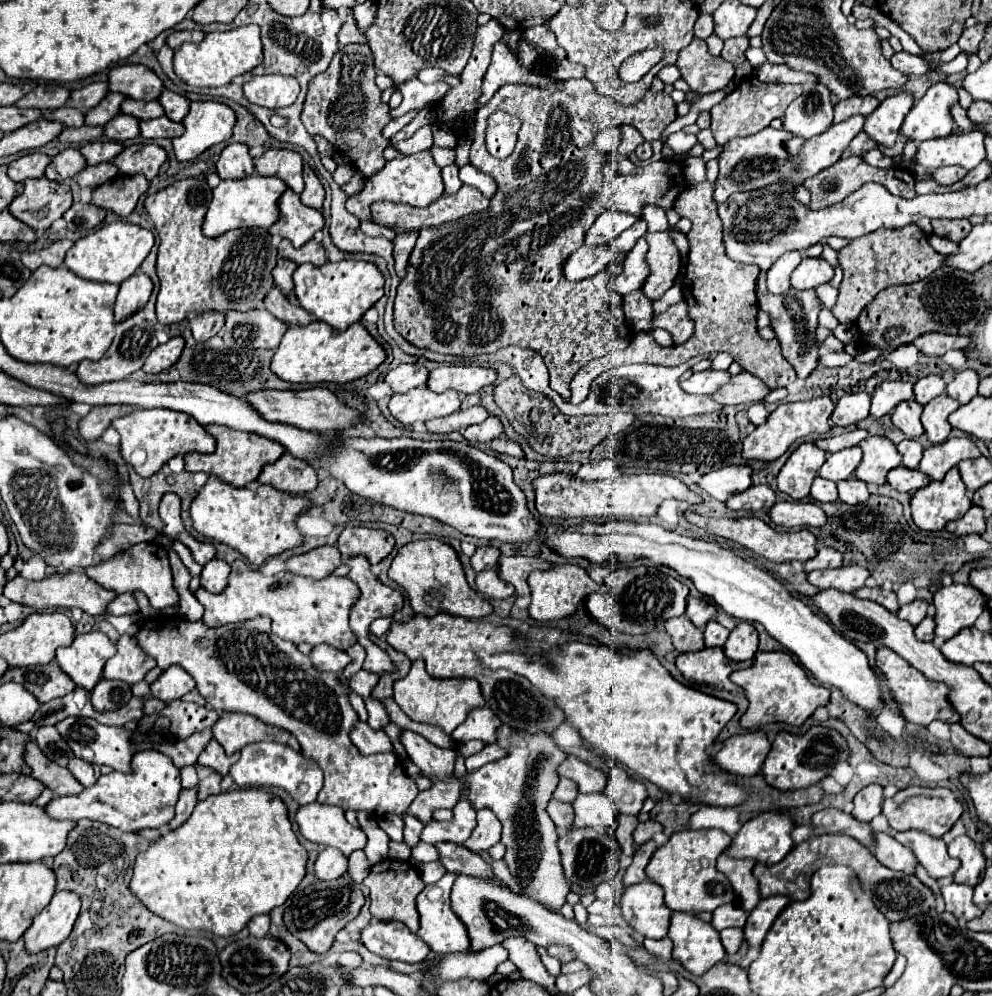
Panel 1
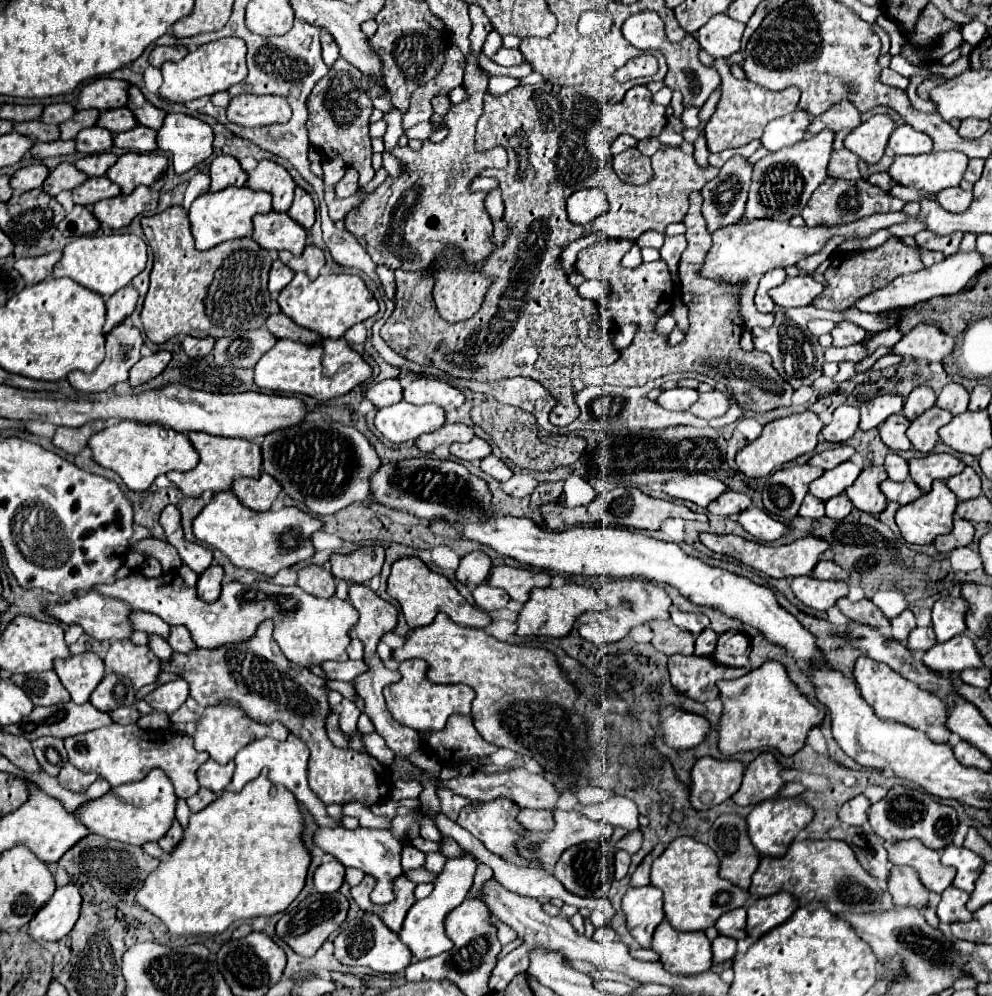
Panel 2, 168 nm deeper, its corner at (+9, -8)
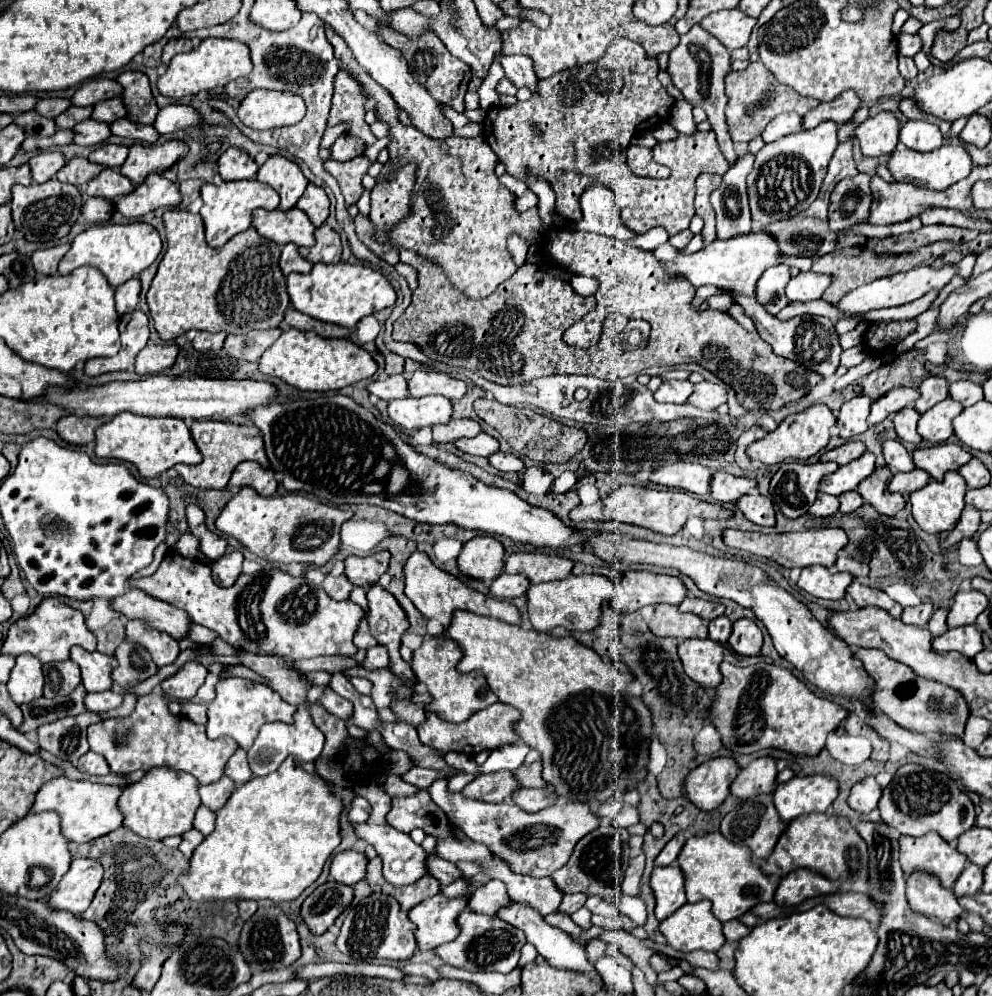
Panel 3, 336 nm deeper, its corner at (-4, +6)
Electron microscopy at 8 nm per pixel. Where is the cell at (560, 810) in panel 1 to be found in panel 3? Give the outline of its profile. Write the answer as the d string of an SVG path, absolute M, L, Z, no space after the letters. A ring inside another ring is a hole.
M546 786L546 788L518 788L510 796L526 812L540 812L556 802L556 794L554 794L554 790L550 790L550 786Z

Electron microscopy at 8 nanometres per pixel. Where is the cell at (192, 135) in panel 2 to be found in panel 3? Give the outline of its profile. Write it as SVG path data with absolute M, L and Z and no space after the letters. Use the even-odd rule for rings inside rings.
M172 104L158 112L154 124L158 134L168 134L174 130L184 130L186 126L198 126L198 112L190 106Z

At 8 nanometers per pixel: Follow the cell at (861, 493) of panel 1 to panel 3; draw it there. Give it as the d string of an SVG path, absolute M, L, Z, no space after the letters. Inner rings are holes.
M850 490L850 494L838 496L838 500L840 500L840 508L838 508L840 514L852 514L854 510L858 510L864 504L862 496L856 490Z

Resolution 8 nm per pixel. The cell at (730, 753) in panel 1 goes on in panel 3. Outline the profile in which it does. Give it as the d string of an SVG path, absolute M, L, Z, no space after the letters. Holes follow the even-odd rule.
M712 758L694 768L684 780L686 798L704 812L718 808L730 794L730 784L740 768L732 758Z

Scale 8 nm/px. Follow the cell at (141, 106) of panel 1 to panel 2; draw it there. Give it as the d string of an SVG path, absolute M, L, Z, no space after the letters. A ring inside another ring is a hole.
M113 108L113 110L103 110L97 126L111 130L113 134L117 132L125 132L137 126L137 118L133 116L133 112L129 108Z

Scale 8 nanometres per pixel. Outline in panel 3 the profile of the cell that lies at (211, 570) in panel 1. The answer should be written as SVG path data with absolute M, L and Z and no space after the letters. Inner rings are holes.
M228 550L220 560L212 566L212 578L218 586L232 586L236 578L242 574L242 552L240 550Z

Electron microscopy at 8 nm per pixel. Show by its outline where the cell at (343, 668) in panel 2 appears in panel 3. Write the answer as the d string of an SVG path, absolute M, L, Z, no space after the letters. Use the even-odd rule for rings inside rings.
M374 646L368 650L368 656L364 660L364 666L368 666L368 670L378 670L378 668L388 668L390 666L390 656L386 646Z

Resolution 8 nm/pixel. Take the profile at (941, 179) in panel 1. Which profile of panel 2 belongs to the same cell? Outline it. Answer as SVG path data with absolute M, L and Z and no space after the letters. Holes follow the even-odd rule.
M959 186L955 188L945 188L945 190L939 190L935 194L935 200L949 212L963 212L971 200L973 200L973 194L971 192L965 192L961 190Z

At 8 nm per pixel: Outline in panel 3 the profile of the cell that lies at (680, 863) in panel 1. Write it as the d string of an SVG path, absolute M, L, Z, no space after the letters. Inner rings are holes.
M720 832L694 836L682 848L678 866L686 876L686 898L688 902L710 900L712 914L720 922L728 922L750 912L758 902L772 902L778 882L772 882L754 862L752 852L746 846L728 842Z

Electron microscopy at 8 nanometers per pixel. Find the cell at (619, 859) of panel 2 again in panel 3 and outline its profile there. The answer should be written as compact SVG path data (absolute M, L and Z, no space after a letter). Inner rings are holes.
M644 854L636 856L626 874L624 874L624 880L622 880L622 892L628 894L628 896L640 896L640 878L642 878L642 872L644 872Z

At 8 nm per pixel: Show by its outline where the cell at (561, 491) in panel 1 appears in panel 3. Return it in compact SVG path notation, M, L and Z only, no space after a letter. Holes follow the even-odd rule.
M620 486L618 490L614 490L612 494L608 494L606 498L598 500L592 506L576 506L570 512L570 518L574 522L584 522L584 520L594 520L594 522L620 522L620 524L634 524L634 526L642 526L648 528L652 532L664 534L664 536L674 536L678 534L686 520L690 516L698 516L698 518L730 518L734 512L722 508L720 504L710 504L710 502L702 502L696 500L692 496L688 496L686 492L676 492L676 490L652 490L652 488L638 488L638 486Z

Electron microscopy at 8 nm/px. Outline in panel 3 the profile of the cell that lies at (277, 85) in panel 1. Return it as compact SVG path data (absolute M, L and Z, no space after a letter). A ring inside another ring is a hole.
M252 90L238 108L238 118L254 130L272 130L292 126L304 118L306 106L302 98L286 92Z

